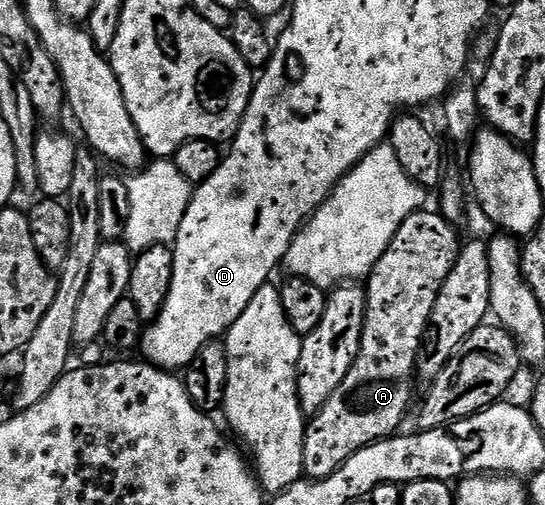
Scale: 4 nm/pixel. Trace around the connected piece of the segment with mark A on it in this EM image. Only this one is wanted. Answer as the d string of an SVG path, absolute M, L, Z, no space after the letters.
M421 208L415 210L398 228L394 240L390 240L390 248L374 264L372 273L366 279L366 312L362 340L358 348L358 356L346 372L346 380L338 384L334 394L322 404L317 414L307 419L304 428L304 447L302 448L302 464L304 478L325 478L330 476L354 452L366 448L383 438L393 437L401 429L404 413L412 402L412 377L418 374L418 359L424 335L428 329L428 321L432 315L434 304L438 300L438 292L450 272L454 268L454 260L460 255L461 239L456 239L457 227L444 219L444 215L435 209Z

